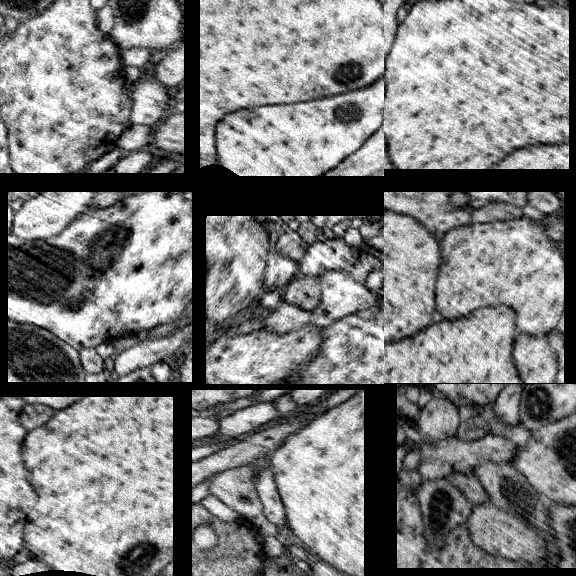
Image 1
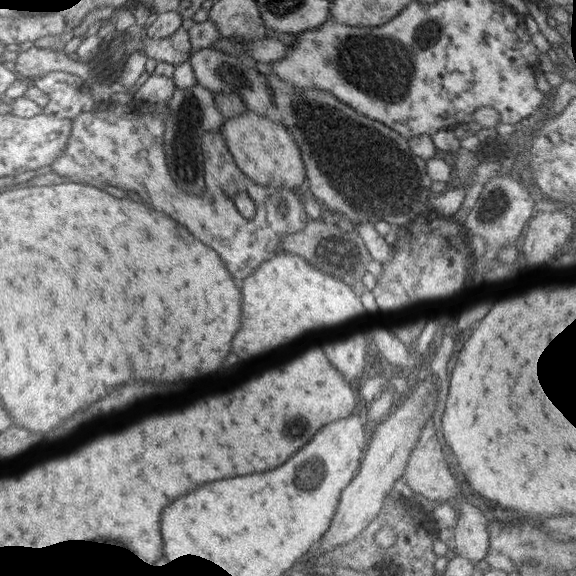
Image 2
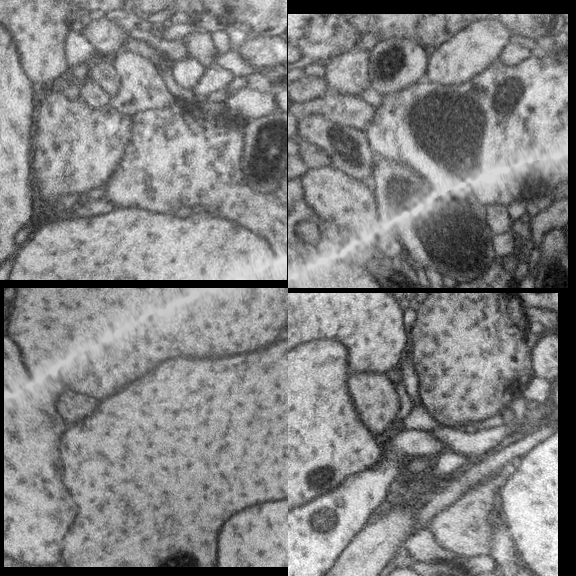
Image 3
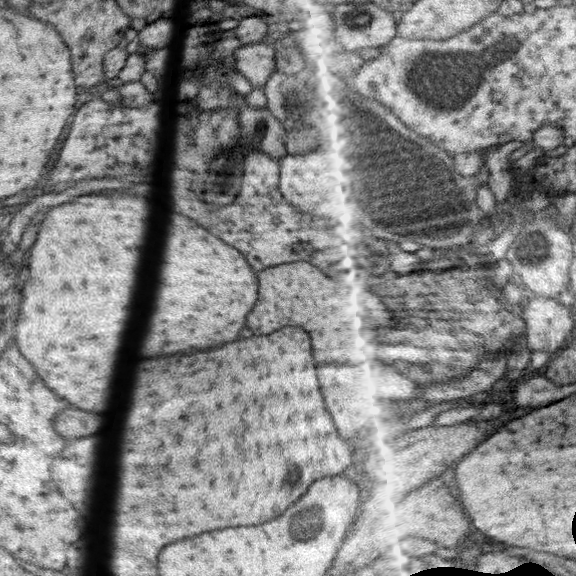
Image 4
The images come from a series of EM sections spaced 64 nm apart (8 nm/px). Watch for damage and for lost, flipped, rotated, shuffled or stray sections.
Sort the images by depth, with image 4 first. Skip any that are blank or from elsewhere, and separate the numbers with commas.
4, 2, 3, 1

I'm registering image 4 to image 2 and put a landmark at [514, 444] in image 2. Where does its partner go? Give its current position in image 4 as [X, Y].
[536, 496]

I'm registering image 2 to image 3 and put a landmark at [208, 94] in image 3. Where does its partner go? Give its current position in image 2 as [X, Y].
[126, 88]

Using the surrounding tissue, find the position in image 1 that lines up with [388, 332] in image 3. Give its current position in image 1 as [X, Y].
[551, 295]

